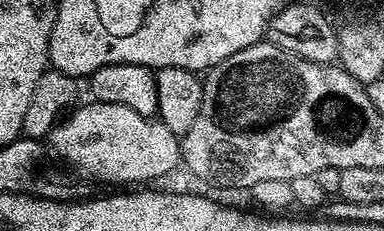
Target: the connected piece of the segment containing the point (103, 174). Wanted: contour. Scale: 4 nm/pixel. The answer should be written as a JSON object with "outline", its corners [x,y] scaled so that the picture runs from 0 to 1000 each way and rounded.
{"outline":[[[227,437],[219,463],[203,463],[146,532],[128,589],[128,636],[167,710],[188,706],[208,762],[229,758],[258,792],[383,801],[391,775],[414,775],[469,719],[469,589],[440,576],[411,511],[292,446]]]}

